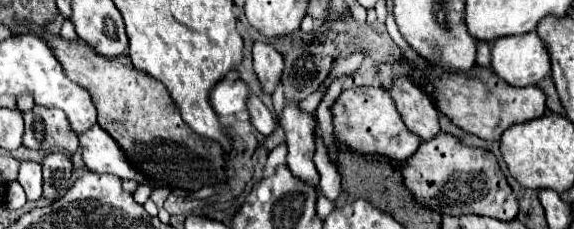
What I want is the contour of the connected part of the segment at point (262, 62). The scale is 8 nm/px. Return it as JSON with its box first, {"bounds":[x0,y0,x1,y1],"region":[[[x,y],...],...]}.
{"bounds":[253,41,283,93],"region":[[[255,41],[253,43],[253,67],[263,85],[263,91],[273,93],[273,89],[279,81],[279,75],[283,71],[281,53],[271,43]]]}

